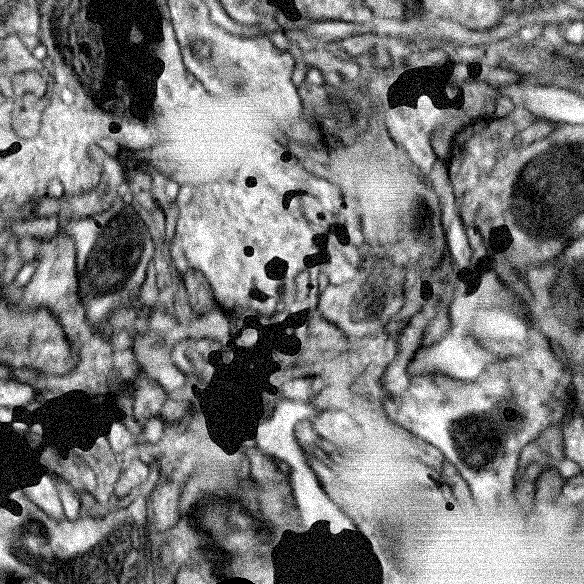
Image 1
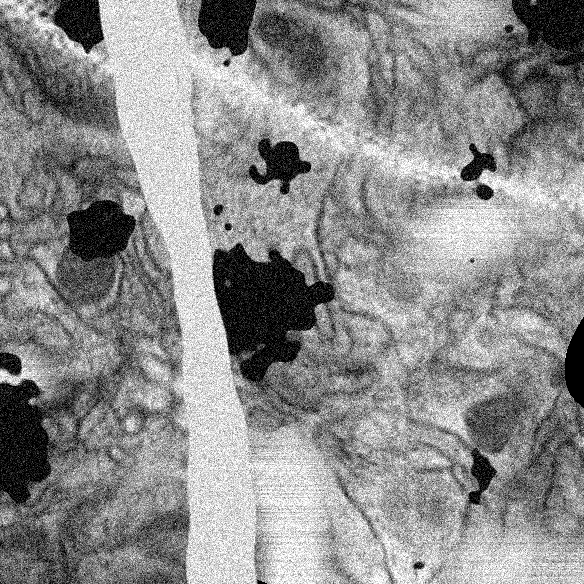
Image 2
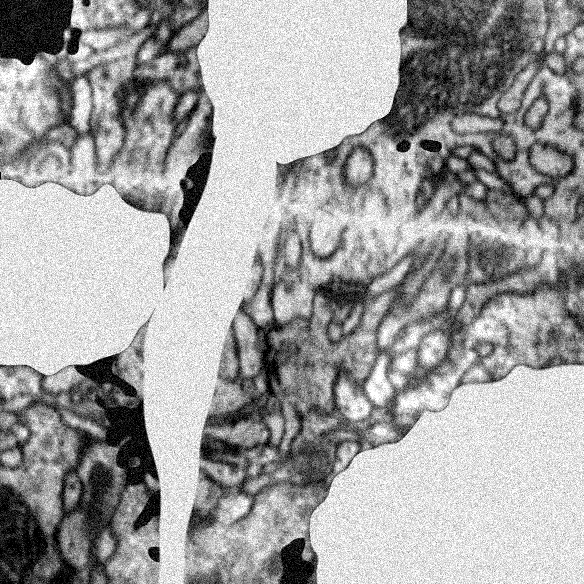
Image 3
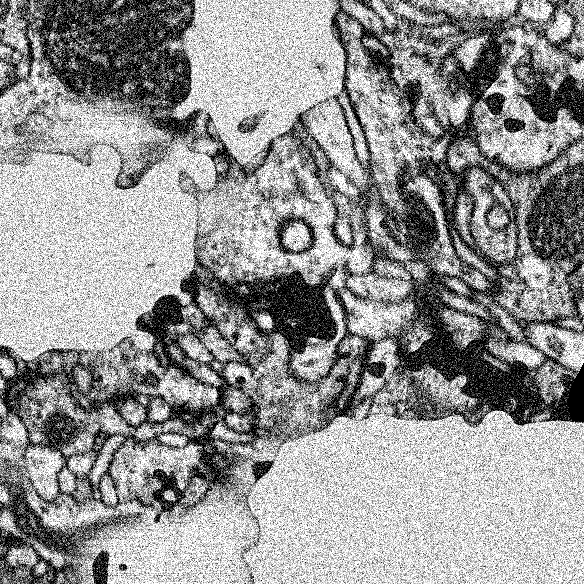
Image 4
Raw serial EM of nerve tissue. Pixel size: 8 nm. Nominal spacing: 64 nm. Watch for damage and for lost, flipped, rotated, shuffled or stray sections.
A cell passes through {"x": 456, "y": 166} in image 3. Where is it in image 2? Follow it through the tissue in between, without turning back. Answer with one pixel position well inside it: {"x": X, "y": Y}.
{"x": 133, "y": 202}

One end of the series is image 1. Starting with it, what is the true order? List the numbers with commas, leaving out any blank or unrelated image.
1, 2, 4, 3

